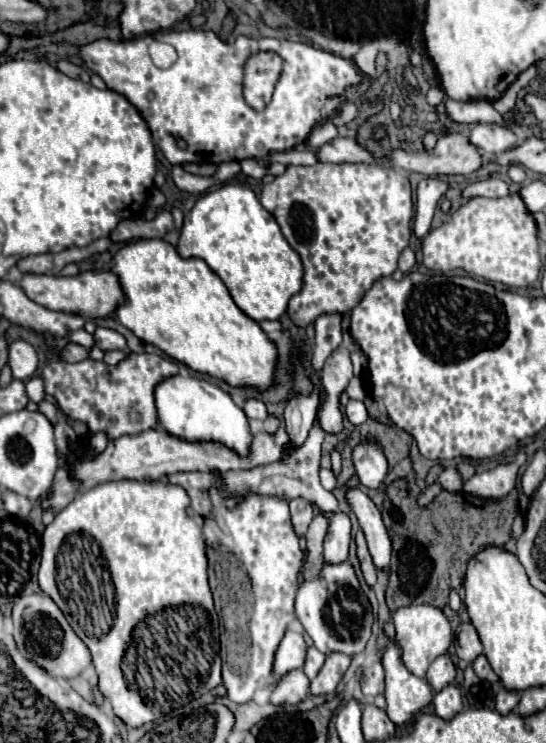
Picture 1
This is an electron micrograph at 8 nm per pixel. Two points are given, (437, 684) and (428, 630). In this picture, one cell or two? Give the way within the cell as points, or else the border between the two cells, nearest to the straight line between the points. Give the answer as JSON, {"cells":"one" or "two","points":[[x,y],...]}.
{"cells":"two","points":[[425,679],[425,675],[427,674],[430,664],[436,658],[438,658],[438,656],[447,655]]}

